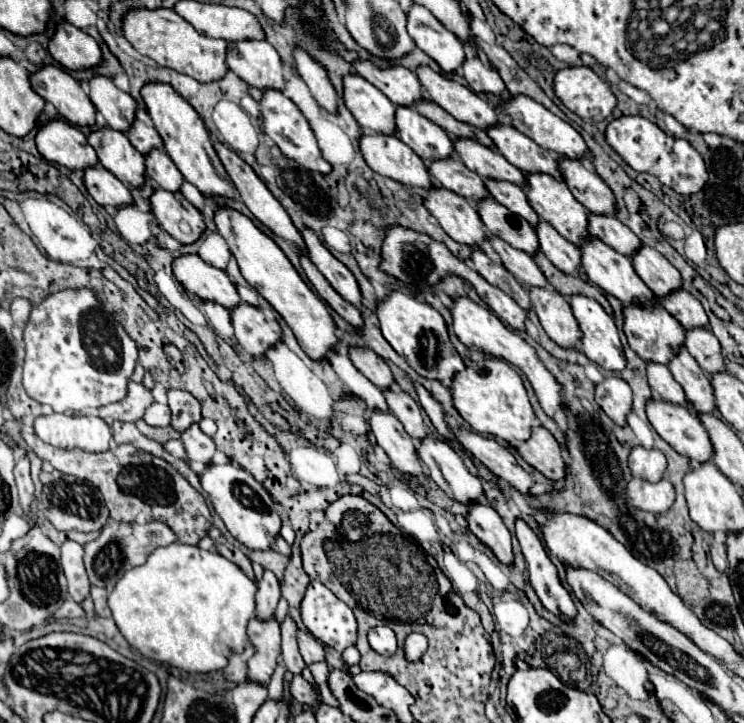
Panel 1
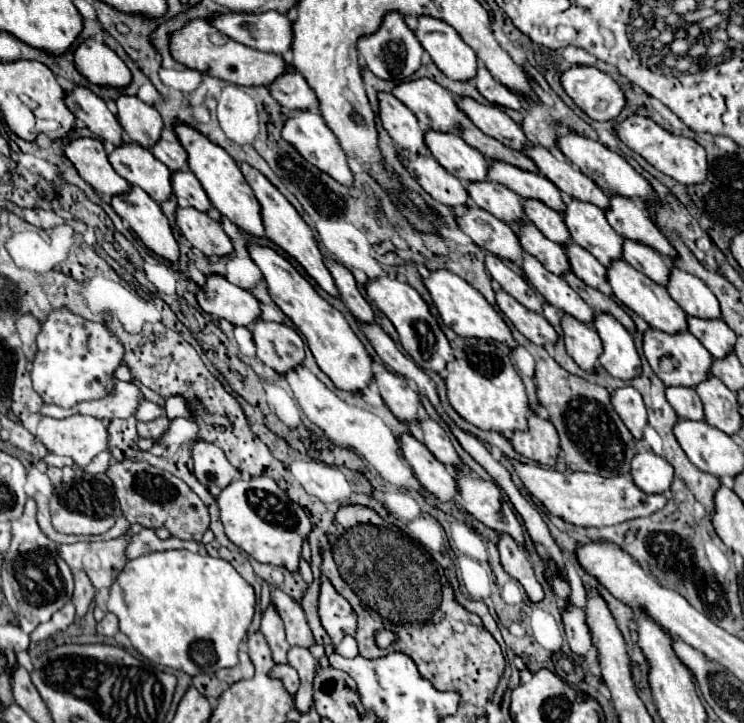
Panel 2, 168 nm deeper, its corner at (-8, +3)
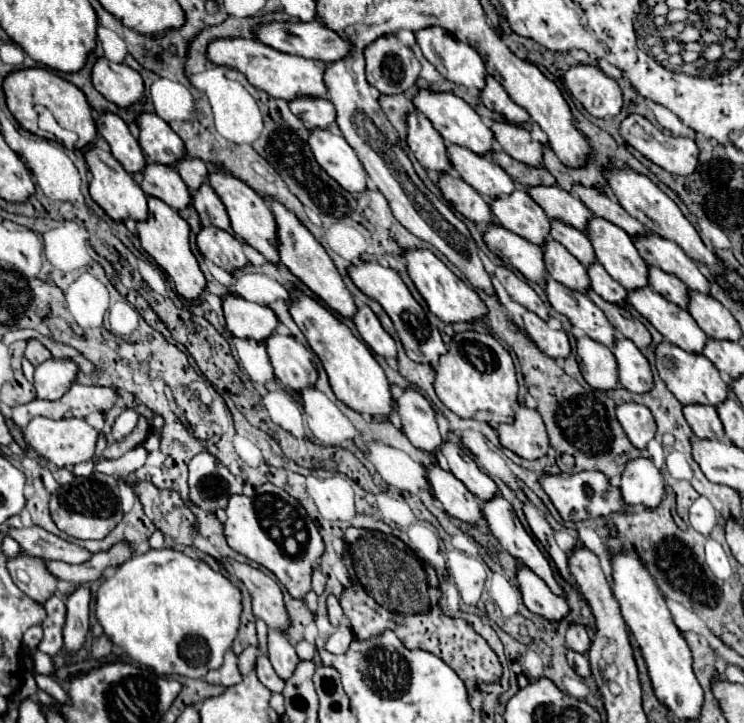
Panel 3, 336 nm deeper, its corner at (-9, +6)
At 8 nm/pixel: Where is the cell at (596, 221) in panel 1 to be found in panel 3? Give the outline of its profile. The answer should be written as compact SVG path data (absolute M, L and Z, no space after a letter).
M650 267L650 287L670 303L678 305L680 309L688 309L688 303L690 303L688 287L678 277L664 273L662 269Z

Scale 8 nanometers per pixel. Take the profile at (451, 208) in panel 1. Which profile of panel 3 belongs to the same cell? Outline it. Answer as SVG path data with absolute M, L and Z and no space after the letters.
M490 225L486 233L486 245L494 255L498 255L504 265L520 271L528 281L544 285L546 283L546 265L544 249L526 241L524 237L504 229L502 225Z

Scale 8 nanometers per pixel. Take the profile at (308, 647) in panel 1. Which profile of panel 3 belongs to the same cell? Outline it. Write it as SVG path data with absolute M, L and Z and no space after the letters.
M224 559L230 567L234 567L234 575L246 585L250 597L252 597L252 613L262 619L270 629L286 629L288 627L288 615L282 603L282 589L280 585L262 573L260 569L254 569L246 563L238 563L234 559Z

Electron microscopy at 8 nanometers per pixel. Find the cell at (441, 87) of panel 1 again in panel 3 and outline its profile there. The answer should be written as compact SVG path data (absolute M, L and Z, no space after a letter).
M494 123L492 131L496 141L512 159L522 161L524 165L542 165L542 145L538 141L532 141L530 133L524 127L510 123Z

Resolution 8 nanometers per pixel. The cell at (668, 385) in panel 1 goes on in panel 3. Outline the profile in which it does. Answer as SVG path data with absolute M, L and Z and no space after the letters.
M686 405L684 417L688 425L692 427L694 435L698 439L714 439L714 441L726 441L722 421L718 419L718 413L714 407L708 405Z

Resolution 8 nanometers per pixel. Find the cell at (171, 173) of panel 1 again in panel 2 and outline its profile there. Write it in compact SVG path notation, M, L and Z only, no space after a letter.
M191 170L185 172L171 172L171 186L177 198L183 198L189 206L207 212L211 202L201 186L201 182L195 178L195 174Z

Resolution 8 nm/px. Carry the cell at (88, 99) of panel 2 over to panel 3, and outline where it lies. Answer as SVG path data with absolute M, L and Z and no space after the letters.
M104 113L98 117L96 121L98 133L108 141L112 155L120 161L120 165L132 175L132 177L140 177L144 167L148 165L146 155L142 153L142 147L138 145L138 141L132 137L128 125L114 113Z

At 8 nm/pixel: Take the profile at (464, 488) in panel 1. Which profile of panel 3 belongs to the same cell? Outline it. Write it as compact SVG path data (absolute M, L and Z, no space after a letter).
M494 497L492 501L482 505L484 517L494 533L494 537L500 541L500 545L522 565L532 569L540 579L546 581L546 585L552 589L552 593L564 597L564 589L558 585L554 571L544 557L544 553L538 549L536 541L528 531L522 527L520 519L512 511L512 505L504 497Z

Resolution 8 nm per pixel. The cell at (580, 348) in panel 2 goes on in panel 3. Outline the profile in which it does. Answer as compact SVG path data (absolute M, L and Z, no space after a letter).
M590 337L578 339L578 365L586 383L598 391L618 389L618 365L608 347Z

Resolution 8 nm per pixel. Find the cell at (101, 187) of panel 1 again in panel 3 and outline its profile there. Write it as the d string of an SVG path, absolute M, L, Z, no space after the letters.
M148 197L148 219L138 221L138 235L142 241L142 249L154 259L154 263L170 277L174 283L174 291L186 301L198 299L206 289L206 277L190 251L190 225L178 215L176 209L168 207L164 201L156 197Z

